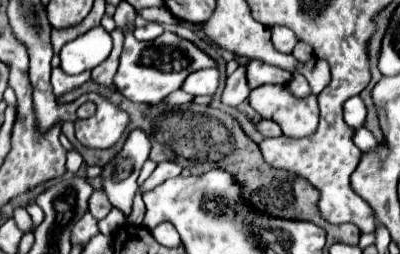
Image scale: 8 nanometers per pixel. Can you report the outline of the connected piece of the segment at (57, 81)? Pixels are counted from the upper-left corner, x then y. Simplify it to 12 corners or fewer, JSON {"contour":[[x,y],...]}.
{"contour":[[59,66],[51,72],[51,85],[60,97],[90,78],[90,72],[78,76],[66,74]]}

